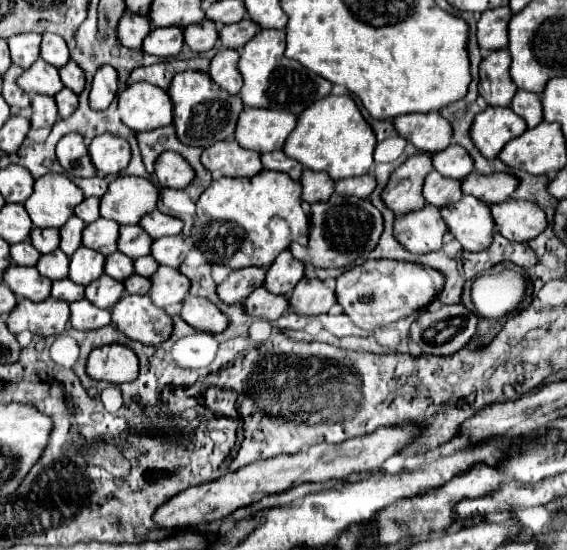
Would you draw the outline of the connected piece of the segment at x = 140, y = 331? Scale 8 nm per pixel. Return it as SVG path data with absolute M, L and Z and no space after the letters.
M125 293L125 297L113 305L111 317L115 329L125 333L129 339L155 347L161 345L173 329L171 317L165 309L157 309L145 295Z

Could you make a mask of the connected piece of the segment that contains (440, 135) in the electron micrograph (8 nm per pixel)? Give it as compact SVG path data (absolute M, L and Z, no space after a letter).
M409 113L393 117L395 131L417 149L427 153L443 151L451 143L451 125L439 113Z

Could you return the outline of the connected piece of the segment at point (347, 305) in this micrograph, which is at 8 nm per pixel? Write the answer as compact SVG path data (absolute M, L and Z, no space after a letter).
M365 261L345 271L335 279L335 297L343 307L343 313L361 329L373 331L377 327L385 327L393 321L413 315L415 311L429 305L437 293L441 291L445 277L425 265L417 263L401 263L401 261Z

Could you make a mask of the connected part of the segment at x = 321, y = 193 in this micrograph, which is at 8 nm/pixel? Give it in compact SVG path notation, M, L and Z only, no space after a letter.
M303 169L299 183L301 183L301 199L307 203L327 201L333 195L333 181L327 177L327 173Z

